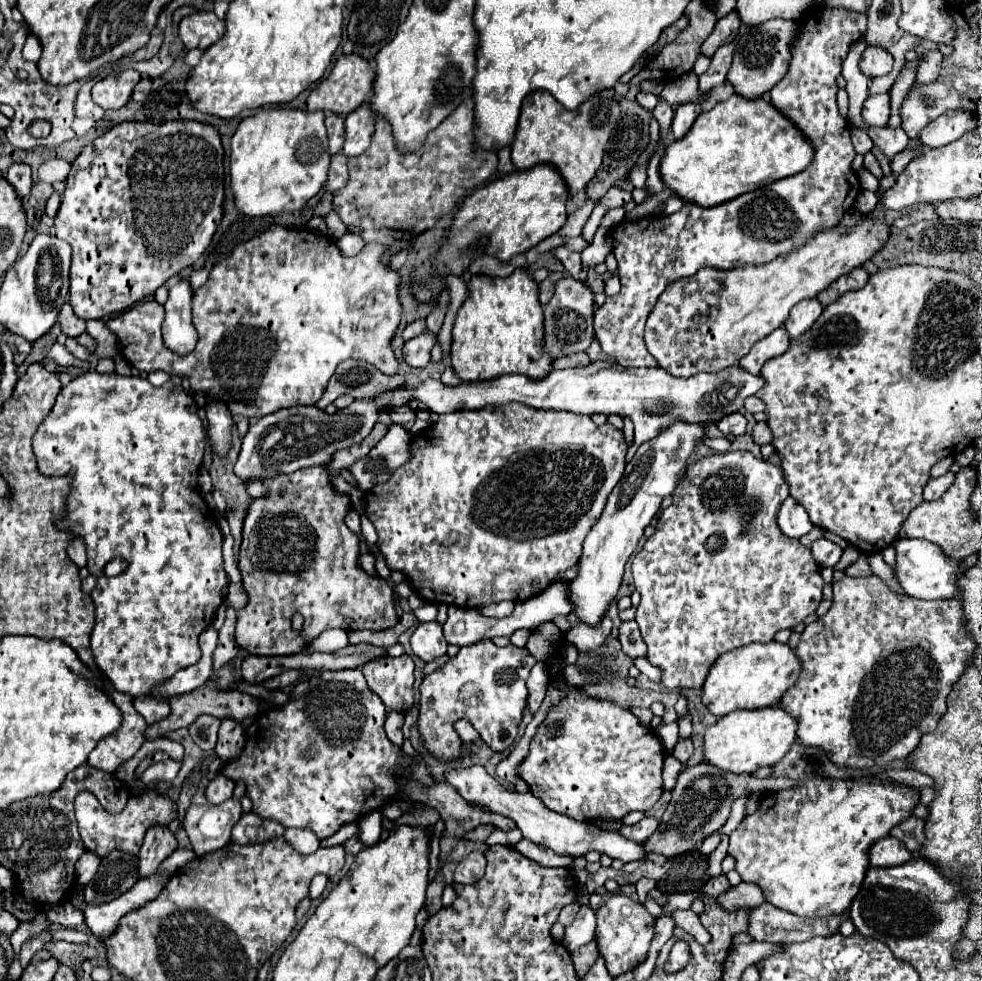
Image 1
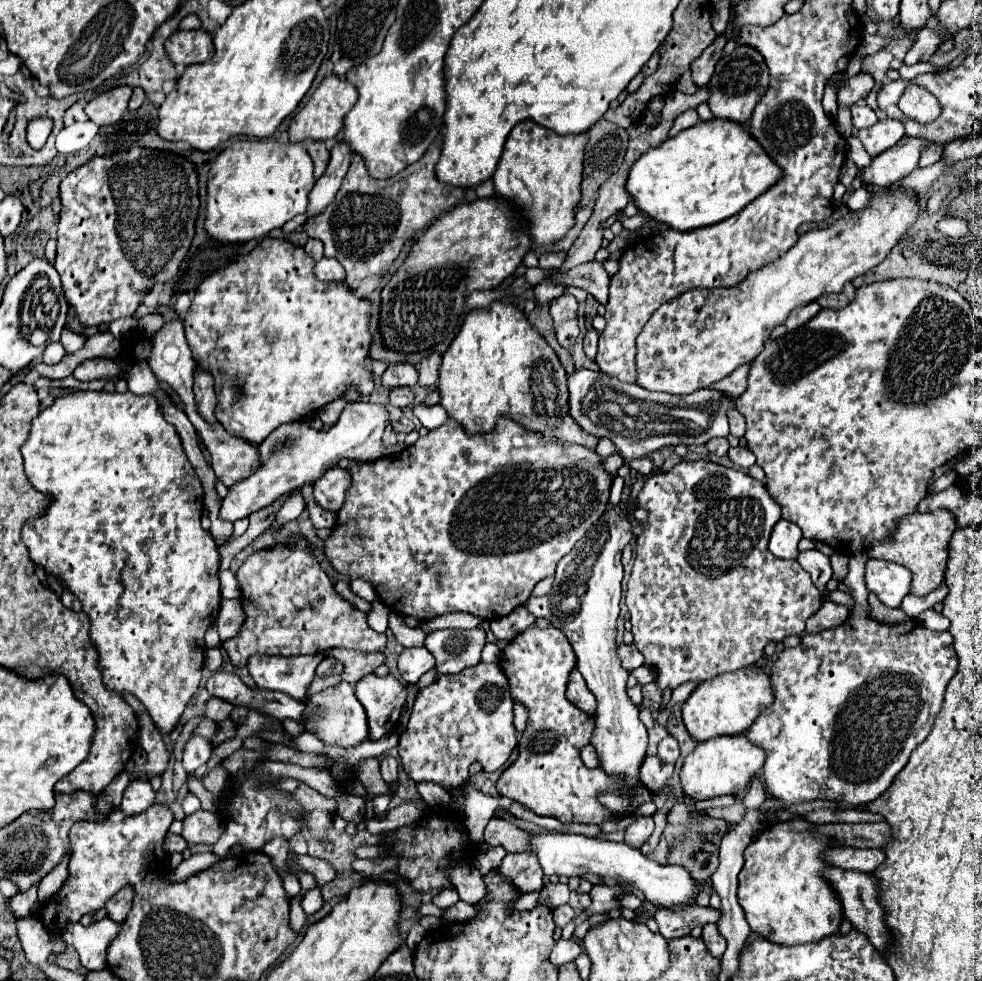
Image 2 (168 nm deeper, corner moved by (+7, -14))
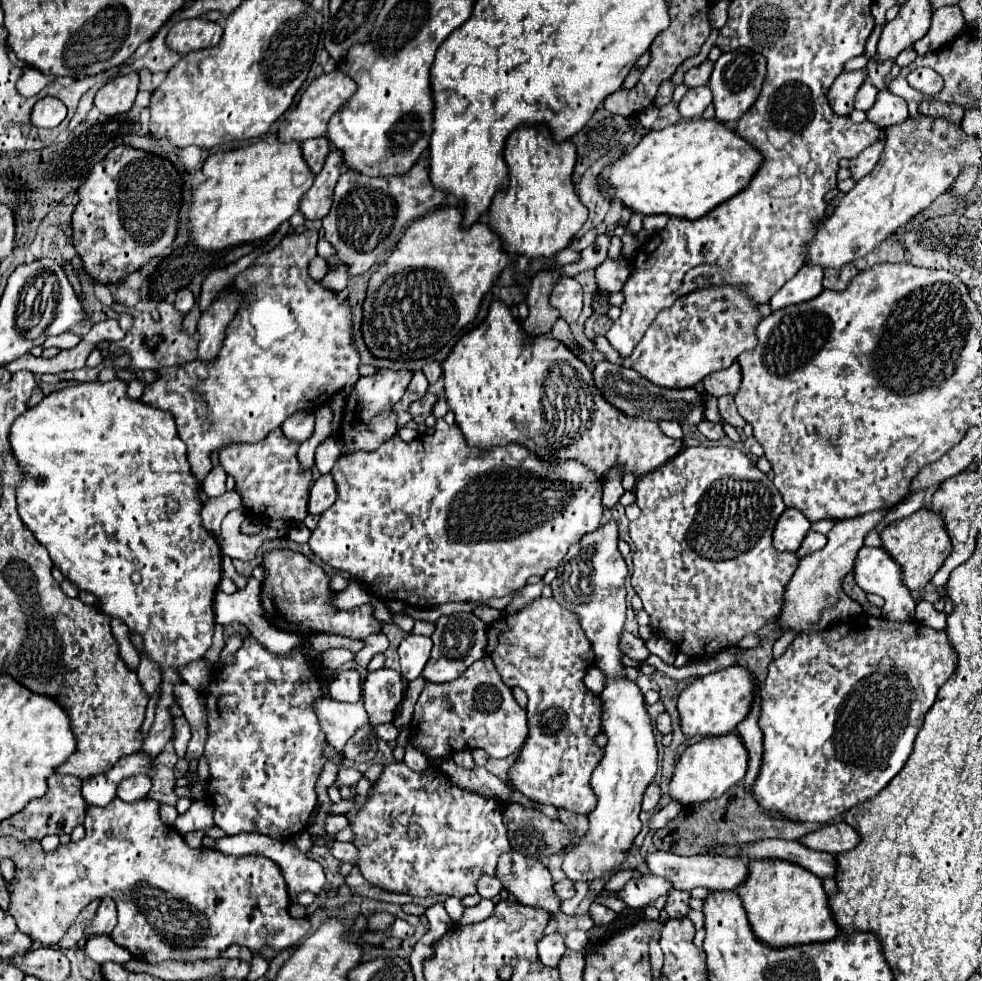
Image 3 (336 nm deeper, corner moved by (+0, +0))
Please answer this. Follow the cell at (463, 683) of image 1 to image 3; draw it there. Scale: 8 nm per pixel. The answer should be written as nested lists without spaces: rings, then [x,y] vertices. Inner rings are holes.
[[[492,658],[476,660],[460,678],[452,682],[428,682],[416,702],[410,722],[410,744],[434,760],[450,758],[454,752],[482,748],[492,758],[506,758],[522,748],[528,736],[526,710],[522,710],[512,690],[502,682]]]

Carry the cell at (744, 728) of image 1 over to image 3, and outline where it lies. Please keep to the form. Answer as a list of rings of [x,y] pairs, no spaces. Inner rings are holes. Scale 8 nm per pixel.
[[[736,732],[702,738],[700,742],[690,744],[682,752],[674,768],[674,776],[670,780],[670,796],[686,806],[718,798],[744,778],[746,768],[748,768],[748,750]]]

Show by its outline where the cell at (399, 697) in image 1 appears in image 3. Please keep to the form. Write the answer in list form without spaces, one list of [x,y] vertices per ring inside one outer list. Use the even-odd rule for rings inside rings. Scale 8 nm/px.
[[[390,668],[368,672],[362,684],[362,696],[372,726],[394,722],[398,706],[404,700],[402,676]]]

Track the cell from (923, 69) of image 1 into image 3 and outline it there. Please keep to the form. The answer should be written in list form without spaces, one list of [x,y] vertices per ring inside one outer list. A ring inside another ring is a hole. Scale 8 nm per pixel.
[[[958,4],[936,8],[930,30],[926,32],[924,38],[920,38],[914,44],[914,50],[918,52],[918,56],[940,50],[950,42],[954,42],[956,36],[962,32],[962,28],[964,28],[964,14]]]

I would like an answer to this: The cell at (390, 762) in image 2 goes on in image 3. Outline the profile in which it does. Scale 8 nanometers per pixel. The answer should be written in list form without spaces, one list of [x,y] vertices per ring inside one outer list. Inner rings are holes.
[[[388,764],[384,766],[384,772],[382,776],[376,780],[372,792],[368,794],[368,802],[364,806],[358,808],[358,818],[350,820],[350,828],[354,830],[356,838],[354,838],[354,844],[358,846],[360,850],[360,860],[358,860],[358,868],[360,872],[364,874],[364,878],[374,884],[374,886],[380,886],[380,888],[386,888],[386,890],[392,890],[392,892],[404,892],[404,894],[412,894],[412,896],[434,896],[434,894],[446,894],[446,896],[456,896],[456,898],[464,898],[466,894],[474,894],[476,892],[476,882],[480,878],[480,874],[490,874],[494,876],[496,872],[496,862],[498,862],[498,856],[502,852],[506,852],[510,848],[508,844],[508,836],[506,836],[506,826],[502,822],[502,804],[492,800],[492,798],[484,798],[480,794],[474,794],[474,792],[466,792],[458,786],[454,786],[450,782],[448,776],[444,776],[440,772],[440,780],[422,780],[422,774],[418,772],[412,772],[406,764]]]

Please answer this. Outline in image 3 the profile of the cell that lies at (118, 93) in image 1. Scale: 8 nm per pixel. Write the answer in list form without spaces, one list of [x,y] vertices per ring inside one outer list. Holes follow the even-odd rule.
[[[136,72],[118,76],[96,92],[96,108],[106,116],[128,112],[134,104],[136,92],[138,92],[138,74]]]

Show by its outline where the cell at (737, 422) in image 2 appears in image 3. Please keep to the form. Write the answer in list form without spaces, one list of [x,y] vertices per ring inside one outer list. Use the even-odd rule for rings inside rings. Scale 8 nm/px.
[[[732,394],[718,398],[718,410],[720,410],[720,416],[722,416],[728,424],[732,424],[734,428],[744,428],[744,426],[746,426],[746,420],[744,420],[744,418],[738,414],[738,410],[736,410],[734,396],[732,396]]]

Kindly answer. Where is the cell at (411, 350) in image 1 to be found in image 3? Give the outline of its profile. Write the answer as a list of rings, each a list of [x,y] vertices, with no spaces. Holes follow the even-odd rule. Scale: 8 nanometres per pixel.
[[[378,370],[374,376],[360,378],[354,384],[340,426],[340,438],[344,442],[342,454],[354,450],[376,450],[382,442],[390,440],[396,434],[398,428],[396,428],[396,414],[392,412],[392,404],[396,404],[402,398],[410,378],[412,378],[410,370]]]

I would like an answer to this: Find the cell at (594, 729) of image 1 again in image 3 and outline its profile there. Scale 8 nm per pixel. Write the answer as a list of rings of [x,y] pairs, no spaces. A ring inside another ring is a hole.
[[[538,598],[488,628],[486,652],[506,686],[518,686],[528,694],[530,732],[508,772],[508,784],[534,802],[590,814],[596,806],[590,774],[598,764],[600,748],[594,744],[596,696],[582,682],[586,668],[594,664],[594,652],[578,626],[578,618],[558,606],[554,598]]]

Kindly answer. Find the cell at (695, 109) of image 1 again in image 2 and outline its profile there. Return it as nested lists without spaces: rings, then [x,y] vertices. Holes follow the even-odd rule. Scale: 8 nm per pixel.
[[[687,110],[687,112],[683,112],[681,116],[677,116],[675,118],[675,122],[673,122],[673,126],[671,126],[671,130],[669,130],[669,136],[675,136],[677,132],[681,132],[681,130],[685,130],[685,128],[691,128],[691,126],[695,126],[699,122],[699,116],[697,116],[697,110]]]

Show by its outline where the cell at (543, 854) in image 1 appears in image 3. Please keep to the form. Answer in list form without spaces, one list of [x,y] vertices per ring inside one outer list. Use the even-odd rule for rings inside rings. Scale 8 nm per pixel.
[[[508,850],[498,860],[496,878],[520,904],[546,908],[554,914],[560,912],[560,898],[552,888],[552,876],[540,860],[528,858],[518,850]]]

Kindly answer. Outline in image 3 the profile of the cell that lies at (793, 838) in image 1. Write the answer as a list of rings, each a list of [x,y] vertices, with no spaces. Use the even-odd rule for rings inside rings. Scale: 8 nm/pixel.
[[[752,858],[748,876],[736,892],[746,904],[754,934],[758,934],[758,938],[762,938],[768,946],[800,946],[802,942],[826,942],[838,936],[840,926],[834,922],[822,878],[794,862]]]

